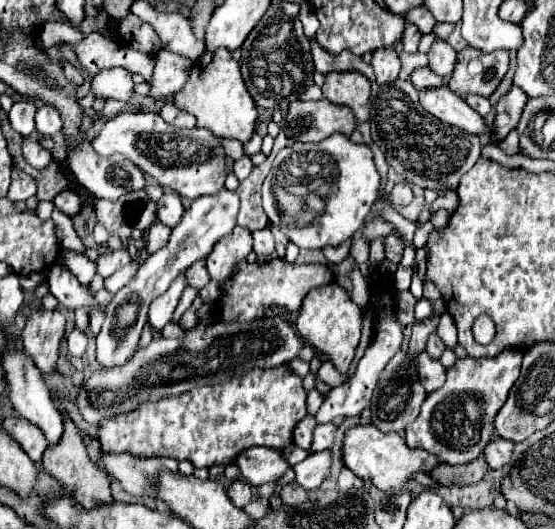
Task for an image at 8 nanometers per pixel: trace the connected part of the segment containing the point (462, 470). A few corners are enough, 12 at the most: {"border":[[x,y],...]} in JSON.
{"border":[[486,459],[466,465],[438,463],[430,477],[440,485],[480,483]]}

